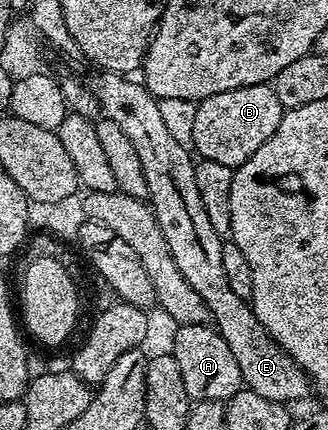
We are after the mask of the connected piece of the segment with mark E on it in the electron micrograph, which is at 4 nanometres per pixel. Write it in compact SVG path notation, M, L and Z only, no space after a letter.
M102 71L97 75L99 77L92 81L92 88L98 104L101 105L103 114L112 118L125 131L132 147L136 147L136 155L140 155L140 167L144 167L144 177L148 183L148 204L154 210L154 218L164 235L164 241L168 243L168 251L172 251L172 259L176 263L176 267L180 267L180 273L188 279L190 286L205 302L206 310L219 335L224 339L224 343L228 343L232 356L236 358L236 364L240 366L243 386L256 391L256 395L264 395L264 399L283 403L302 401L306 396L311 396L312 386L306 372L295 363L292 355L288 355L288 351L284 351L284 347L280 347L280 343L276 343L276 339L270 337L264 323L260 323L260 319L256 319L251 302L240 299L240 295L236 295L236 291L232 291L232 287L228 287L228 278L224 275L222 257L223 234L218 233L216 227L212 227L212 222L208 220L208 211L204 211L204 202L201 201L200 191L196 188L195 158L192 156L191 150L187 146L186 150L178 142L177 135L170 130L170 125L166 122L161 107L158 106L161 105L159 98L148 92L145 84L139 83L137 80L135 80L136 82L130 81L134 79L121 73Z

